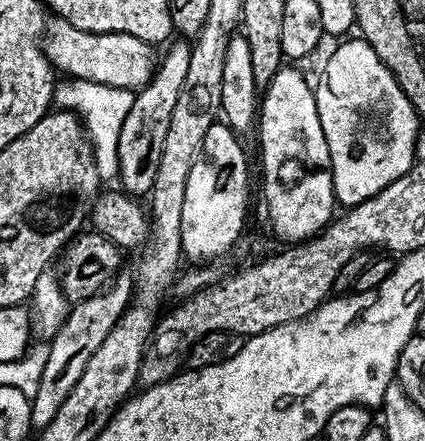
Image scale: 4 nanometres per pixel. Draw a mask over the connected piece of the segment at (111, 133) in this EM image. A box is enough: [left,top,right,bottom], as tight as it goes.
[54,79,136,175]

